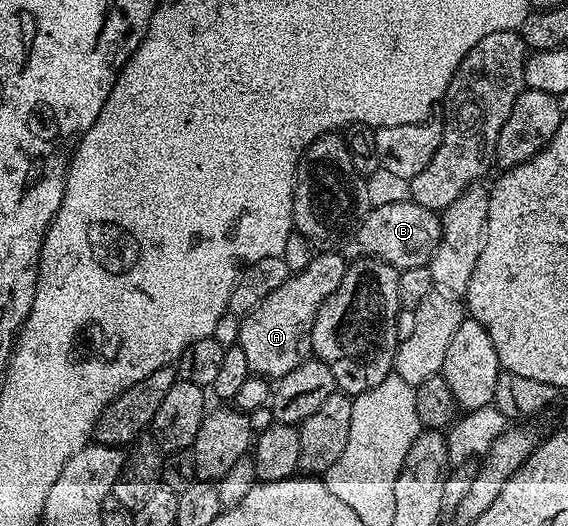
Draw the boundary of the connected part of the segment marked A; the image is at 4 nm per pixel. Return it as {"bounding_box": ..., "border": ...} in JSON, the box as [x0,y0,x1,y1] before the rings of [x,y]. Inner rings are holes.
{"bounding_box":[237,249,348,381],"border":[[[327,249],[316,254],[305,269],[292,274],[285,285],[273,289],[257,309],[240,318],[237,346],[245,353],[252,376],[278,381],[312,354],[311,334],[317,313],[337,285],[341,285],[341,277],[345,277],[347,272],[348,260],[339,253],[338,250]]]}

